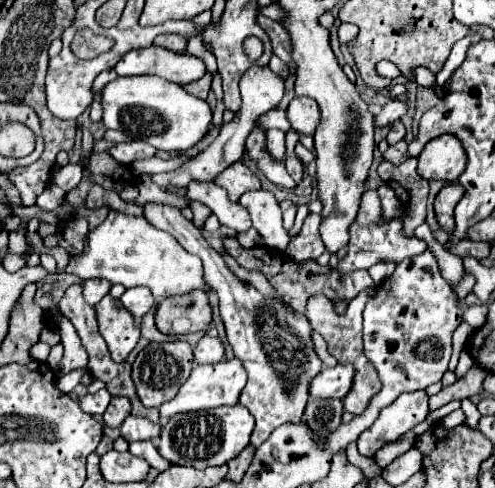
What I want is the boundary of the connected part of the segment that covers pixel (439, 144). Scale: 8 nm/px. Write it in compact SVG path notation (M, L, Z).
M443 133L431 139L417 159L417 173L427 181L457 181L467 167L465 147L453 133Z

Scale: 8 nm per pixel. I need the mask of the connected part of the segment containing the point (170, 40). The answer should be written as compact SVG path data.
M171 33L171 35L159 35L159 37L155 39L155 45L165 47L165 49L169 49L169 51L173 51L173 53L183 53L185 47L187 47L187 41L185 41L181 35Z

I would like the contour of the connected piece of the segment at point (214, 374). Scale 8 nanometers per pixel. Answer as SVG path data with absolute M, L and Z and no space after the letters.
M231 359L231 361L221 361L215 365L197 365L187 383L181 385L179 393L163 403L159 407L161 417L173 417L177 413L185 413L185 411L197 411L197 409L211 409L211 407L221 407L221 405L235 405L239 401L239 393L247 383L247 371L243 369L239 359Z

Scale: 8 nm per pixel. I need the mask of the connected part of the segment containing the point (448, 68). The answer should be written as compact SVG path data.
M469 35L459 40L452 48L451 53L445 62L441 71L436 75L436 87L441 87L451 77L452 73L465 60L468 48L473 44L479 42L477 35Z

